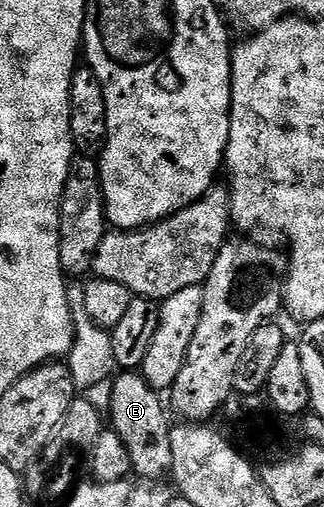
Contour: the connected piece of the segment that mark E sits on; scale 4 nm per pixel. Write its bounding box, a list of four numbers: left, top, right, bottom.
[109,371,173,479]

